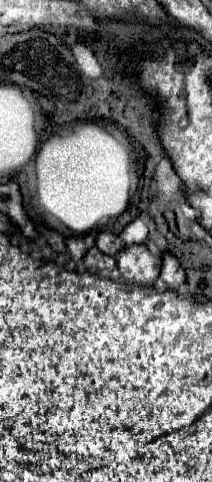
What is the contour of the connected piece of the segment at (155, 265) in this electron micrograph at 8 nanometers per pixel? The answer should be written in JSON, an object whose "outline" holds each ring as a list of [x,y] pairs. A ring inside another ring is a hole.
{"outline":[[[129,245],[117,255],[117,267],[125,283],[153,287],[159,277],[161,255],[153,255],[147,245]]]}

